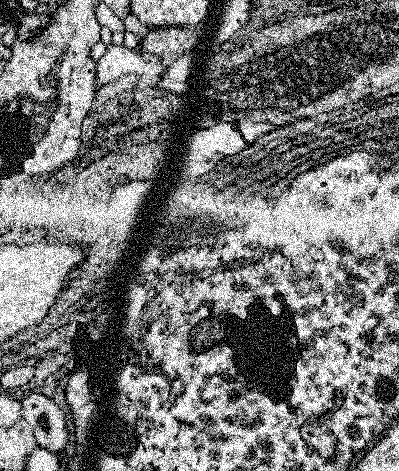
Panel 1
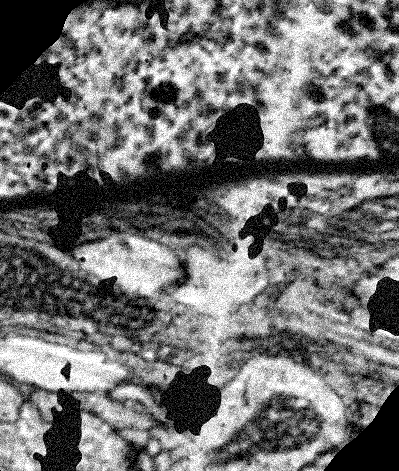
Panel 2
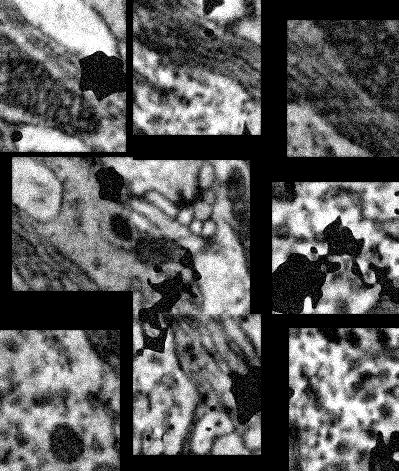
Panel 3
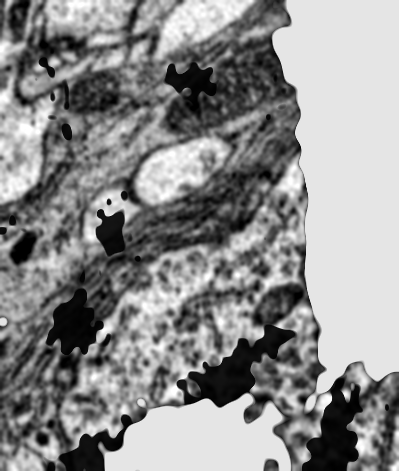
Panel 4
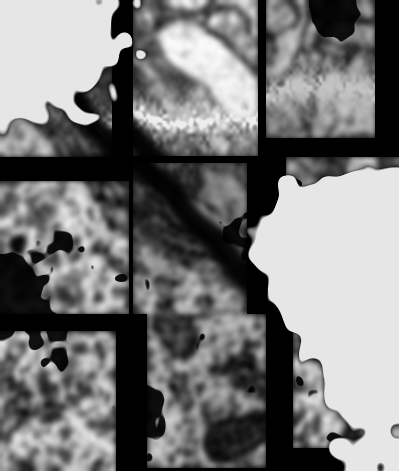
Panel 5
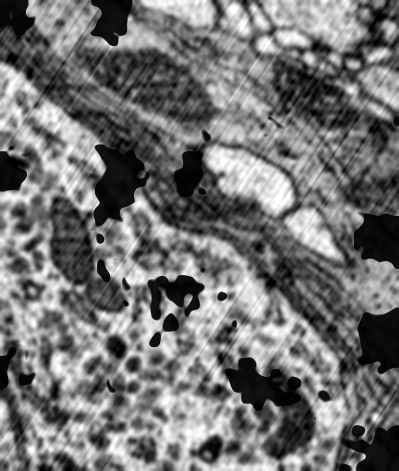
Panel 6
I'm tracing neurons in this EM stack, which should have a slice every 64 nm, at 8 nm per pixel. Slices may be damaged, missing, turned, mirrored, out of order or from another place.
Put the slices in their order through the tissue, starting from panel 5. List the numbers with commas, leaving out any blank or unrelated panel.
5, 1, 2, 3, 4, 6

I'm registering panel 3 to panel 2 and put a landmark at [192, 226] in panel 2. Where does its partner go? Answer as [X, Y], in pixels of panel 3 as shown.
[203, 44]

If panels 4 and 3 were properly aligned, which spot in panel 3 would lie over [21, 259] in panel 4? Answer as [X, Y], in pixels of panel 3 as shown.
[123, 236]

